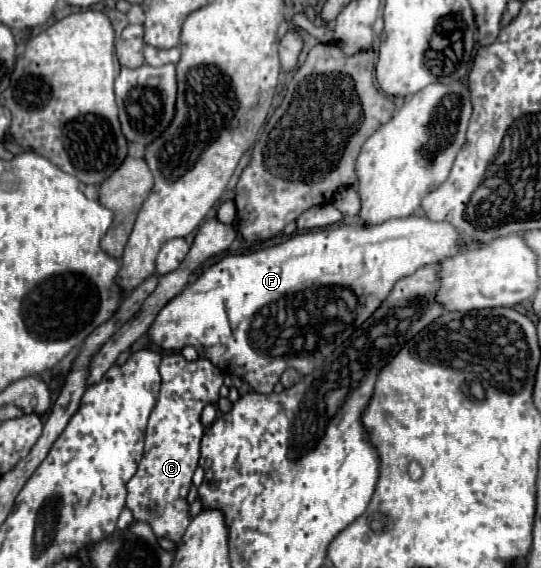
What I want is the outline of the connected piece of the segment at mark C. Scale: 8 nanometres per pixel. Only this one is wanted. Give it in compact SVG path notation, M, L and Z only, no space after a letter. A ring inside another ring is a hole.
M168 354L160 364L162 388L156 408L150 414L146 430L144 458L138 464L136 474L126 484L128 502L134 518L148 522L156 536L180 542L186 526L190 524L190 504L186 500L194 470L200 458L200 440L204 436L204 426L200 414L206 404L218 402L218 390L222 386L222 372L206 358L188 362L182 354Z

